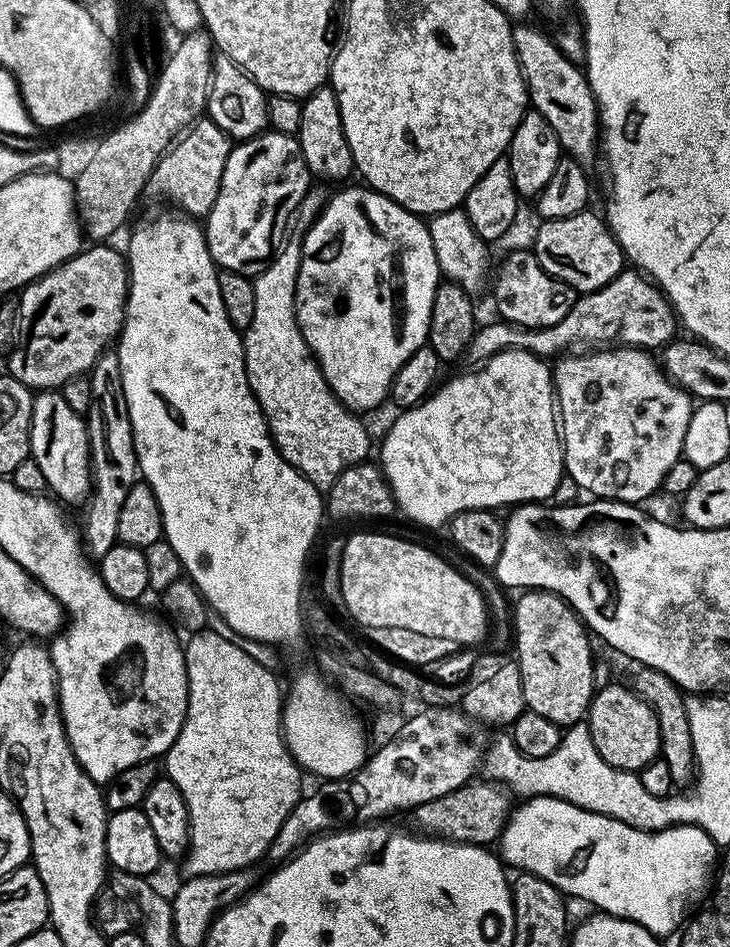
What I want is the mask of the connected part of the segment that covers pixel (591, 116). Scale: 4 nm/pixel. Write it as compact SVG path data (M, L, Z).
M520 22L513 27L512 41L524 75L524 84L528 87L531 107L542 114L546 122L550 122L550 130L554 130L561 149L567 155L588 162L595 152L597 155L598 137L602 132L600 113L596 110L596 99L592 96L588 77L573 61L560 53L551 35L543 36L538 29L524 23L528 22Z

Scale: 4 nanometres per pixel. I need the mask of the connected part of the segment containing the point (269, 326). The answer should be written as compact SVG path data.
M309 187L302 202L298 202L294 214L290 214L288 228L284 231L283 244L266 266L266 270L262 270L253 279L254 318L250 321L250 326L242 332L248 385L266 418L276 448L282 454L282 458L290 462L290 466L294 466L314 487L321 490L334 486L334 478L342 474L342 470L355 464L365 463L369 459L368 447L372 444L371 438L368 437L367 426L360 421L363 419L357 413L350 411L330 390L320 364L308 349L306 338L296 321L296 283L302 262L304 236L308 233L308 227L320 217L320 213L329 202L330 192L324 188L327 187Z

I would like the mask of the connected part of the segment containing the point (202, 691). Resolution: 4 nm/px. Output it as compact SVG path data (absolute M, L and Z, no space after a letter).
M201 630L191 633L187 639L183 645L183 650L186 670L188 671L188 709L186 710L186 718L182 722L182 730L178 734L174 746L170 746L170 750L162 760L162 763L168 767L168 772L166 772L167 779L172 780L174 786L178 786L188 811L190 834L188 835L188 851L182 857L182 863L184 863L183 875L185 877L213 876L223 872L248 870L253 867L251 864L255 860L261 859L263 861L267 857L269 846L274 842L278 830L282 830L282 822L286 822L290 810L294 810L294 806L302 795L302 789L300 789L302 769L293 760L292 755L288 752L288 745L284 743L282 684L280 688L279 682L276 681L276 672L273 669L262 666L261 663L256 662L249 654L246 654L245 650L242 650L239 646L234 646L229 640L223 639L221 635Z

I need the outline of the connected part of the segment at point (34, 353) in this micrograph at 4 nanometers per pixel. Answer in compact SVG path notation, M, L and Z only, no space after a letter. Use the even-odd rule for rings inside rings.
M96 242L71 256L64 264L51 268L44 276L27 284L18 296L18 322L16 347L7 353L7 375L18 378L33 390L60 390L75 376L91 373L102 353L109 351L108 344L117 339L124 327L124 311L128 305L128 261L125 253L111 248L111 243Z

